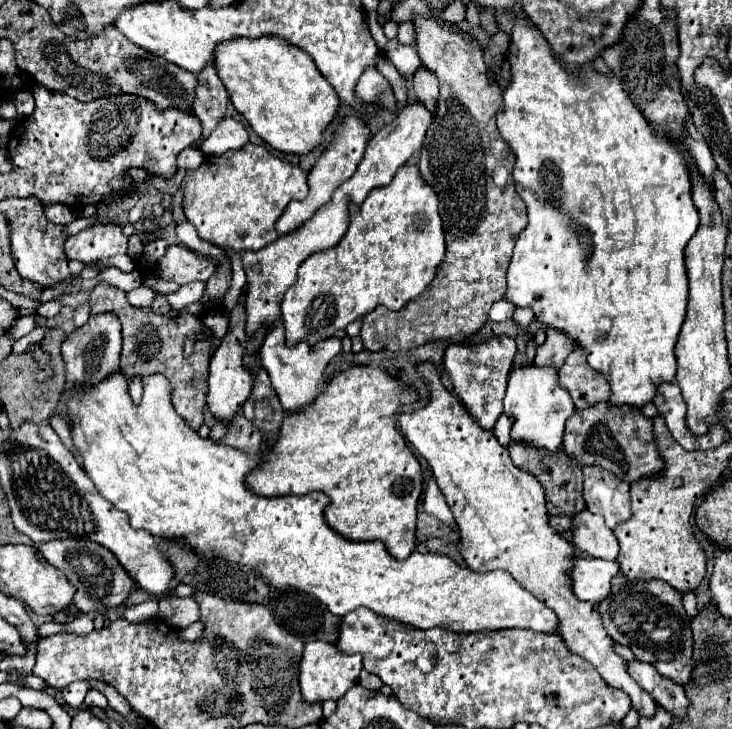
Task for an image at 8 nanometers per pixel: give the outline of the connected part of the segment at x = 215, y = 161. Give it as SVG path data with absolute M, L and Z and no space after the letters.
M246 143L242 149L226 151L224 155L208 155L198 171L186 173L182 209L186 219L196 227L200 239L218 247L230 247L234 251L256 251L276 241L276 237L280 237L276 231L278 217L282 215L290 201L306 199L306 195L308 195L306 173L300 169L300 165L274 157L260 145Z

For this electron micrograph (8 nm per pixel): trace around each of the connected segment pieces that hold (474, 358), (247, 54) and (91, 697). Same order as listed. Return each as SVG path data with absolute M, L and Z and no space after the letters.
M510 335L490 337L484 343L456 343L446 347L444 369L452 379L454 391L484 429L492 429L498 415L502 413L502 399L506 391L508 373L514 363L512 361L514 355L516 355L516 341Z
M236 37L230 41L222 41L214 49L214 67L226 91L230 93L236 111L242 113L242 117L250 123L256 135L260 135L268 145L282 153L304 155L314 149L340 105L336 91L318 73L312 57L308 57L308 53L304 53L300 47L282 41L282 37Z
M88 691L88 695L86 695L86 699L84 699L84 705L98 705L98 707L102 707L104 711L108 709L108 703L106 703L106 697L100 693L100 691Z

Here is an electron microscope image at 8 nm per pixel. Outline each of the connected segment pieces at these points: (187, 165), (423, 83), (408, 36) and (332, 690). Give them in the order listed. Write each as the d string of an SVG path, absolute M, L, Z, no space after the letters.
M188 147L188 149L184 149L184 151L178 153L178 157L176 157L176 167L178 167L178 169L186 169L186 171L194 171L194 169L200 167L202 159L204 159L202 151L198 151L196 147Z
M420 67L414 75L412 75L412 89L416 93L416 97L426 103L428 109L434 111L436 107L436 101L438 101L438 77L426 69L426 67Z
M408 21L408 23L400 23L400 25L398 25L396 39L398 39L402 45L412 45L412 43L414 43L414 25L412 25L410 21Z
M310 641L304 645L304 655L300 661L300 691L308 703L334 699L338 701L350 687L358 683L358 673L362 661L358 653L342 653L336 645L328 641Z

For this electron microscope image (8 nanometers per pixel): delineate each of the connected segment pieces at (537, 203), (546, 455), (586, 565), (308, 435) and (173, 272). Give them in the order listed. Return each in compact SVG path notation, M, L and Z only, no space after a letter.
M516 15L514 29L512 29L512 47L516 47L516 53L506 55L510 63L510 83L508 87L502 89L502 107L496 113L496 123L502 139L506 145L512 147L516 155L516 165L514 165L514 185L518 195L524 199L528 205L528 225L526 229L518 235L514 255L508 267L508 289L506 297L516 305L516 307L530 307L534 315L550 327L566 331L578 345L584 347L588 353L588 363L592 369L598 369L604 373L610 381L612 387L612 397L610 405L634 405L642 407L650 403L656 395L656 385L662 381L674 381L676 375L676 357L674 357L674 345L678 331L682 327L684 315L686 315L686 301L688 301L688 279L686 279L686 267L684 267L684 247L692 239L692 235L698 229L698 211L690 199L690 177L686 171L686 161L684 157L690 155L698 169L702 171L704 179L712 179L716 171L716 163L710 157L710 149L706 143L694 141L686 137L684 149L672 143L666 137L656 135L648 123L642 119L642 113L636 109L636 105L630 103L628 95L620 87L620 81L612 75L602 75L594 69L582 71L580 75L570 75L568 71L562 69L558 59L552 55L552 49L546 41L546 37L524 17Z
M510 441L508 453L510 453L514 465L518 465L524 471L534 473L538 477L538 481L542 483L542 487L546 491L548 515L574 515L574 513L586 509L584 499L582 499L582 465L576 459L568 457L566 451L550 453L546 449L536 449L532 445Z
M576 557L572 561L570 589L582 601L602 601L608 595L608 585L616 573L620 573L616 561Z
M356 365L334 375L312 405L284 413L278 437L268 445L262 443L260 465L248 473L246 487L262 497L322 492L330 499L324 519L336 533L350 541L382 541L394 559L406 559L416 549L416 503L422 493L422 467L396 425L396 409L412 401L416 401L416 393L384 369Z
M170 245L156 267L162 279L172 279L180 285L188 285L192 281L206 283L216 273L216 265L212 261L198 257L194 251L182 245Z

